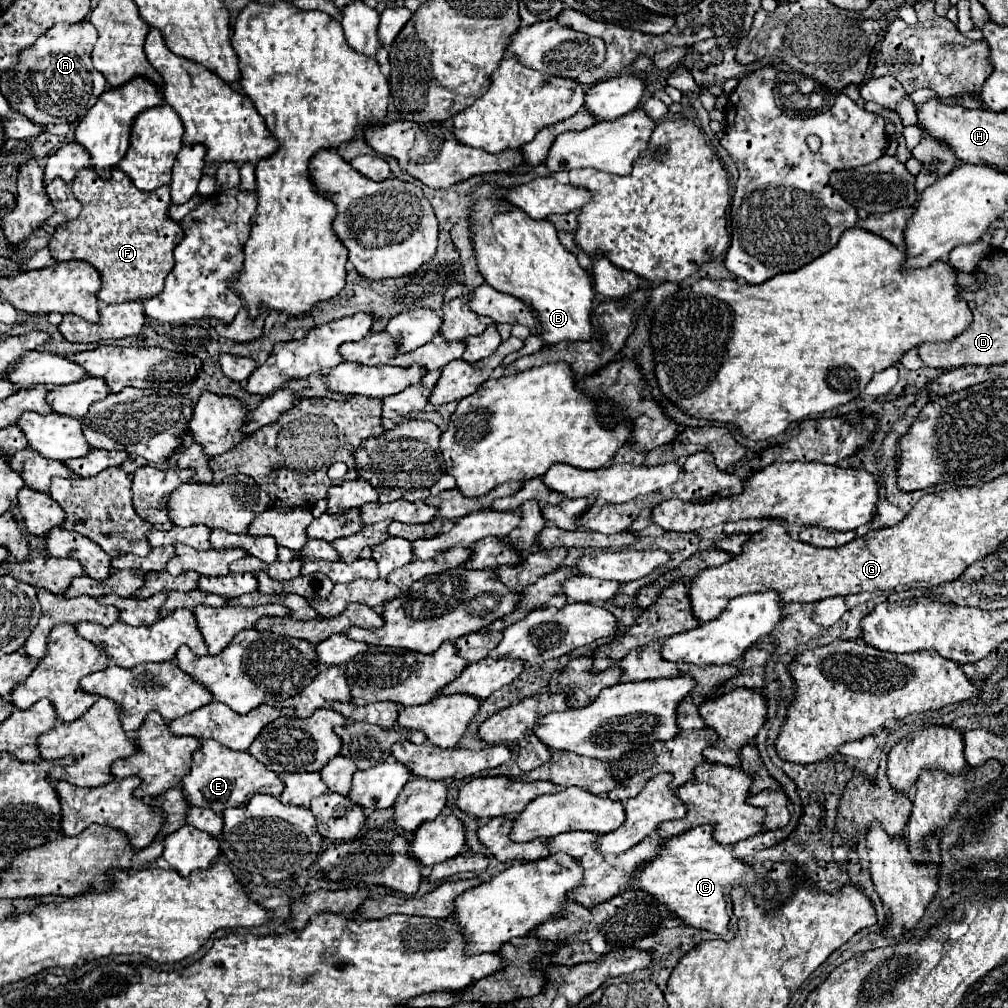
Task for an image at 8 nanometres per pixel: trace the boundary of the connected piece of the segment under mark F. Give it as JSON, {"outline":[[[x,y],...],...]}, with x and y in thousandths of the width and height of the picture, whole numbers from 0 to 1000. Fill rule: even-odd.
{"outline":[[[83,167],[75,173],[71,190],[79,198],[81,210],[75,218],[56,226],[50,234],[48,246],[52,256],[56,260],[83,258],[91,262],[101,278],[97,298],[105,302],[157,294],[163,286],[165,272],[173,264],[171,250],[183,236],[181,224],[165,216],[165,208],[169,206],[169,185],[141,190],[117,167],[111,169],[109,179],[101,179],[93,169]]]}

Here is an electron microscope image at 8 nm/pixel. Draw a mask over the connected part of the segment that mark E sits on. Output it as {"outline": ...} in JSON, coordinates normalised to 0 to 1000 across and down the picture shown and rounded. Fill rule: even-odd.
{"outline":[[[200,734],[200,740],[192,746],[192,756],[188,768],[181,774],[181,786],[185,788],[185,796],[196,802],[208,802],[214,808],[220,808],[224,802],[244,798],[252,788],[268,788],[278,790],[282,784],[280,774],[260,760],[246,746],[230,746],[214,734]]]}

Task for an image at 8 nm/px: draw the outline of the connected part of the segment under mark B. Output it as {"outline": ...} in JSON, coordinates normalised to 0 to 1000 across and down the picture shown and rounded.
{"outline":[[[490,183],[472,185],[466,204],[466,214],[472,220],[472,256],[480,278],[490,288],[522,300],[522,304],[532,310],[532,327],[542,341],[591,335],[591,325],[585,319],[589,300],[587,274],[577,268],[571,254],[556,242],[548,220],[528,218],[508,204],[500,212],[492,210],[490,204],[502,198],[492,196],[490,188]]]}

